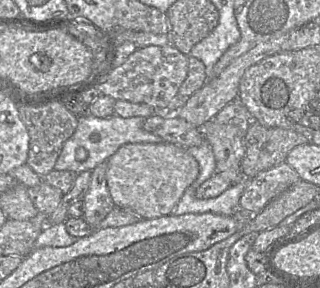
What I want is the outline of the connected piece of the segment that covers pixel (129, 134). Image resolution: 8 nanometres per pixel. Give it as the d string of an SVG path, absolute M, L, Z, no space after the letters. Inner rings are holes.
M115 113L105 118L96 117L92 114L80 116L75 132L63 144L62 150L54 165L54 169L58 171L74 171L77 174L83 171L92 171L98 164L107 161L124 144L165 142L162 137L144 130L143 124L145 119L146 118L141 116L124 118ZM92 134L98 134L100 136L97 142L91 140ZM79 147L84 147L88 152L85 161L78 161L76 159L75 153Z

